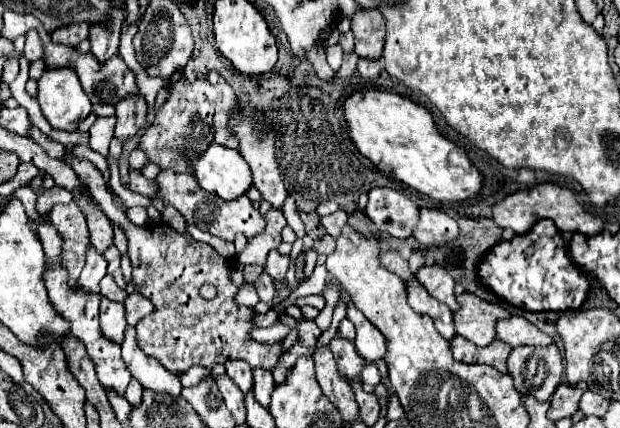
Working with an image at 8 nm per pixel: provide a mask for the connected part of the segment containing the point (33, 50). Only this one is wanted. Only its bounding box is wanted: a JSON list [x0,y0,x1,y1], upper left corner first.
[24,33,43,63]

